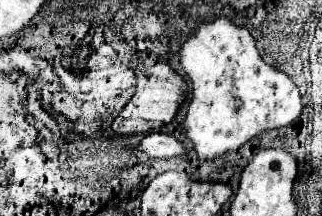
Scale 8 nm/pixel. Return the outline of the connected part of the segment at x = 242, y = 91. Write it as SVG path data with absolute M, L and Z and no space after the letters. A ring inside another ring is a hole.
M226 17L200 23L182 43L180 63L194 87L184 133L194 143L200 161L236 151L254 135L286 127L302 113L302 99L294 81L266 65L248 29L236 27Z

